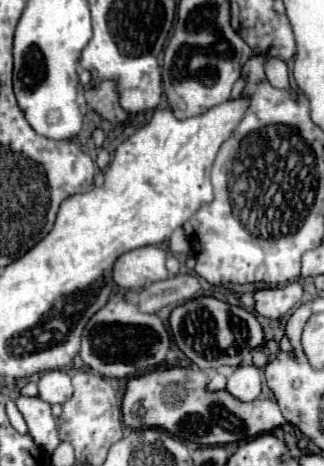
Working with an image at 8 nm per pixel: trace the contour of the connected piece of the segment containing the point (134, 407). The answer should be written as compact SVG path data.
M155 369L153 373L141 375L137 379L129 379L127 381L127 391L123 397L123 419L125 425L133 427L133 429L141 429L141 427L163 427L169 433L173 433L179 439L185 441L195 441L197 445L227 445L227 443L237 443L237 441L247 441L253 439L261 433L269 433L277 427L287 425L285 417L279 411L277 401L273 399L255 399L251 403L243 403L237 401L235 397L231 397L227 391L217 391L217 393L207 393L205 385L207 385L209 377L205 371L201 369Z

